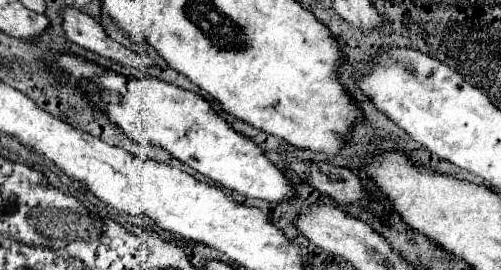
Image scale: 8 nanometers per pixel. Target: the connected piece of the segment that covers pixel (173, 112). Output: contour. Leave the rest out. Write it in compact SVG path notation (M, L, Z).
M71 54L59 56L57 62L61 70L69 74L69 84L81 86L83 78L93 78L97 84L101 82L99 92L105 94L101 98L101 108L109 114L111 122L135 142L153 142L213 182L249 198L283 204L297 196L293 182L265 156L265 150L247 136L235 132L199 94L157 78L125 78Z

